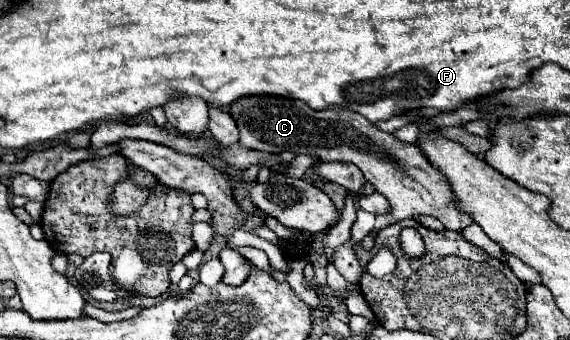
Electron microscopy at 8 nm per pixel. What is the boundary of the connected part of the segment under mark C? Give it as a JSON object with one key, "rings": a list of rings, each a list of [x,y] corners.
{"rings":[[[246,97],[230,105],[230,115],[240,129],[240,145],[266,153],[290,151],[296,155],[312,155],[324,163],[354,163],[392,207],[392,213],[378,215],[374,229],[380,231],[402,219],[418,219],[422,215],[438,217],[446,229],[460,231],[472,225],[472,217],[454,205],[454,193],[448,179],[426,159],[420,147],[396,139],[392,133],[380,131],[350,109],[314,111],[304,101],[288,97]]]}

